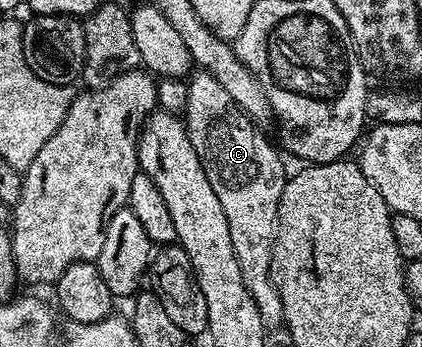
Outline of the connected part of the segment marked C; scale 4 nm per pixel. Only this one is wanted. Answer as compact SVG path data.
M200 69L188 76L187 105L183 112L183 122L189 131L189 140L203 165L203 173L207 173L207 181L211 181L211 189L215 189L215 197L219 197L219 205L223 205L223 213L227 213L227 225L231 229L232 245L235 257L239 261L241 275L245 279L247 289L259 309L261 319L266 325L280 324L283 316L283 301L277 296L277 287L268 272L273 260L272 247L277 240L277 218L279 217L279 201L283 197L287 170L281 160L282 152L265 140L264 130L259 129L239 104L211 77L211 73Z

